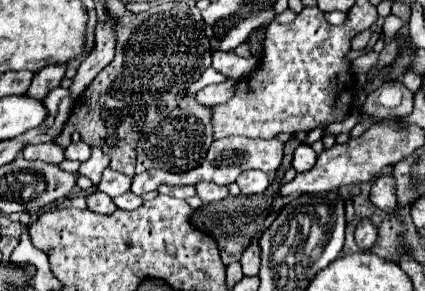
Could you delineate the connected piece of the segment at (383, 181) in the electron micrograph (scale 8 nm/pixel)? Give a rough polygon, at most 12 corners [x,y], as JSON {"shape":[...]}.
{"shape":[[395,178],[373,182],[371,202],[391,214],[397,208]]}

